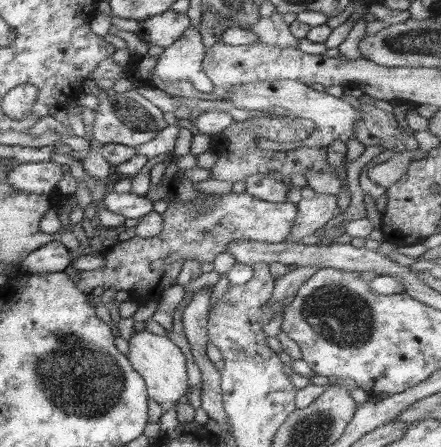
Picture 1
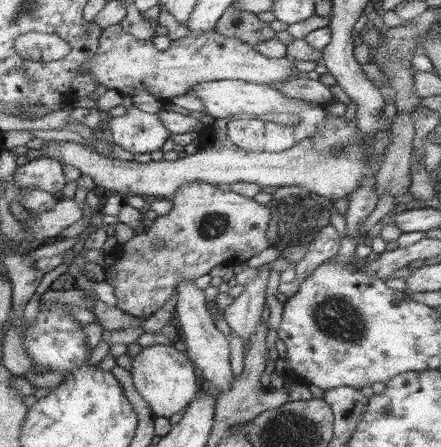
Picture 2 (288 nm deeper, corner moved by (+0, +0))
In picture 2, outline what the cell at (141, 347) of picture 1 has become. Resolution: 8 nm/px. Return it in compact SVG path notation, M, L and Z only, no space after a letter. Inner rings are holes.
M159 344L141 348L141 352L137 352L131 360L131 380L137 394L151 408L155 418L171 418L173 414L185 410L187 404L193 402L201 392L201 378L183 348Z

